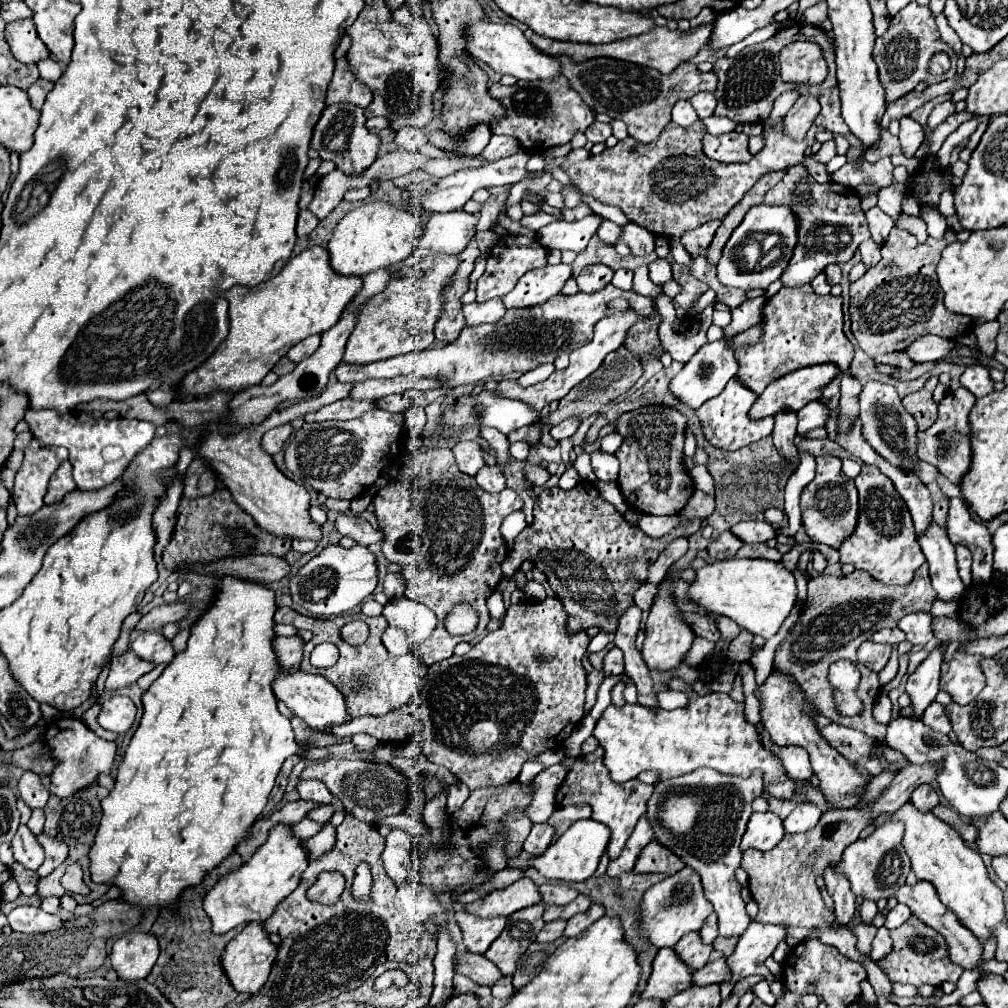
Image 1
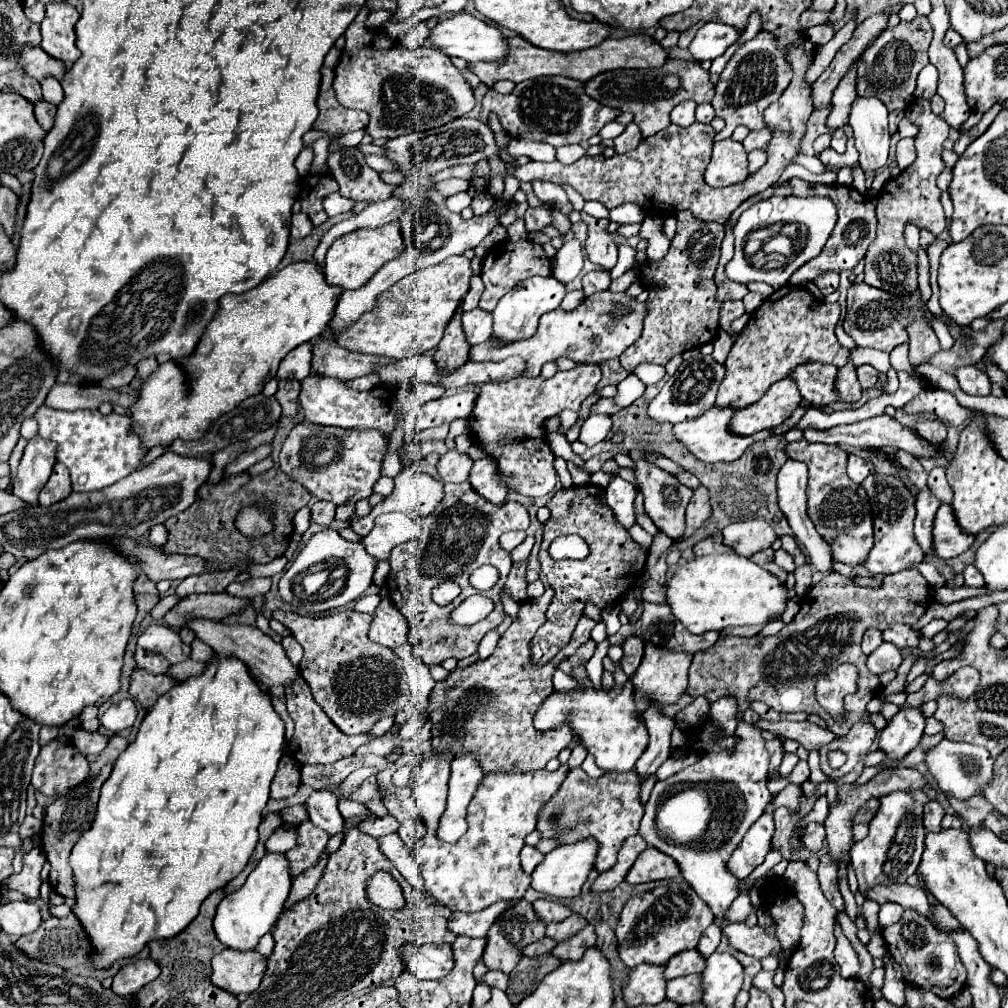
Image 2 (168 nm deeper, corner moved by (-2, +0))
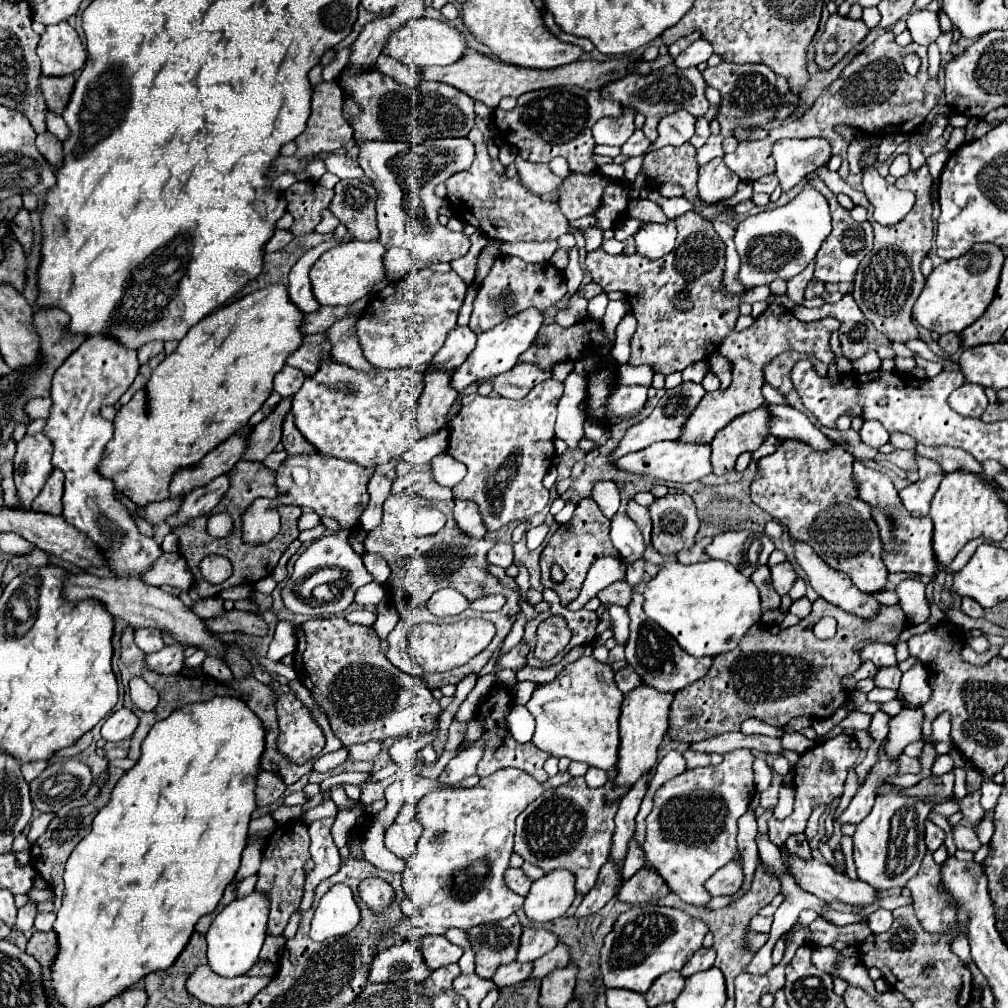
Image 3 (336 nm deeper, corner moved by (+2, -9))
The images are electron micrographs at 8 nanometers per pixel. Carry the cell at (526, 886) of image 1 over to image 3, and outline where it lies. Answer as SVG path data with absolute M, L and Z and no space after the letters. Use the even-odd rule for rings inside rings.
M443 935L423 937L419 941L419 949L421 949L423 957L427 959L427 965L431 965L431 969L439 969L443 965L457 963L463 955L463 947L457 947L455 943L451 943Z

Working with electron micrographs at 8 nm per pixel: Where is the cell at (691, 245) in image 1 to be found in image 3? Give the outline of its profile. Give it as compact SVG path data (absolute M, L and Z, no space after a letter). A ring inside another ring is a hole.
M689 211L675 219L677 227L677 241L681 241L671 253L657 261L649 261L633 255L607 255L603 249L589 251L585 257L585 269L591 273L593 281L603 287L603 291L625 291L627 301L631 303L633 315L637 319L637 331L631 339L631 359L629 365L649 365L653 371L669 375L673 371L683 371L687 365L709 359L713 351L719 349L721 341L727 333L733 331L737 317L739 317L739 295L729 295L721 287L723 271L725 271L725 243L715 233L711 221L699 217L697 213Z

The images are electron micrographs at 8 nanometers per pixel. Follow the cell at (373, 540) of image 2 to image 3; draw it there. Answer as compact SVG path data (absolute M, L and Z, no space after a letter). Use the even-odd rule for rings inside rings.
M363 553L363 563L365 563L367 571L373 575L373 579L377 583L381 583L381 585L387 583L391 571L389 571L389 565L383 559L383 555L379 555L379 553Z

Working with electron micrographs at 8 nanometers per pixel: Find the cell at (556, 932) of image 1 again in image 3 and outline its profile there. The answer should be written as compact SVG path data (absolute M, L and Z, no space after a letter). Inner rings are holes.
M513 961L513 963L507 963L503 967L497 969L495 973L495 985L501 989L501 987L509 987L509 985L517 985L521 981L525 981L533 971L533 963L527 961L527 963L519 963L519 961Z

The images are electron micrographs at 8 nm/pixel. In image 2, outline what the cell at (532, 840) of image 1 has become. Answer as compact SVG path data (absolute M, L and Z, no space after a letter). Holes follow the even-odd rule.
M525 846L525 848L521 850L521 868L523 868L523 872L531 874L541 860L543 860L543 854L541 854L537 848Z

